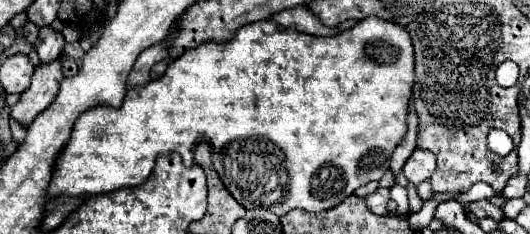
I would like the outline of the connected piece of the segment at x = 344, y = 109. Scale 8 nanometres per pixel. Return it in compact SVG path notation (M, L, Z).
M367 16L359 20L351 30L345 30L343 34L321 38L321 36L307 36L303 32L297 32L293 28L283 28L277 26L273 20L259 20L253 24L247 24L237 30L235 38L225 42L225 44L201 44L197 48L187 50L183 56L173 60L165 74L141 90L127 90L127 96L123 100L121 108L109 108L109 106L95 106L87 110L79 120L75 122L75 128L71 132L71 138L57 158L57 166L53 172L53 180L49 184L47 194L49 196L59 196L59 194L69 194L69 196L91 196L91 194L105 194L119 190L123 186L139 186L143 184L155 168L155 160L159 154L171 154L177 152L183 158L185 167L194 164L193 148L199 142L207 142L211 146L211 160L213 168L217 170L219 178L223 180L225 188L231 192L231 196L245 208L267 208L277 216L283 216L285 212L293 208L301 208L305 212L323 212L331 210L337 204L341 204L347 196L351 196L359 186L371 182L371 180L381 180L383 174L389 170L389 158L393 150L401 144L401 140L407 134L407 112L409 112L409 102L411 102L411 92L413 92L413 82L415 82L415 54L413 54L413 42L411 36L405 28L381 20L377 16Z

